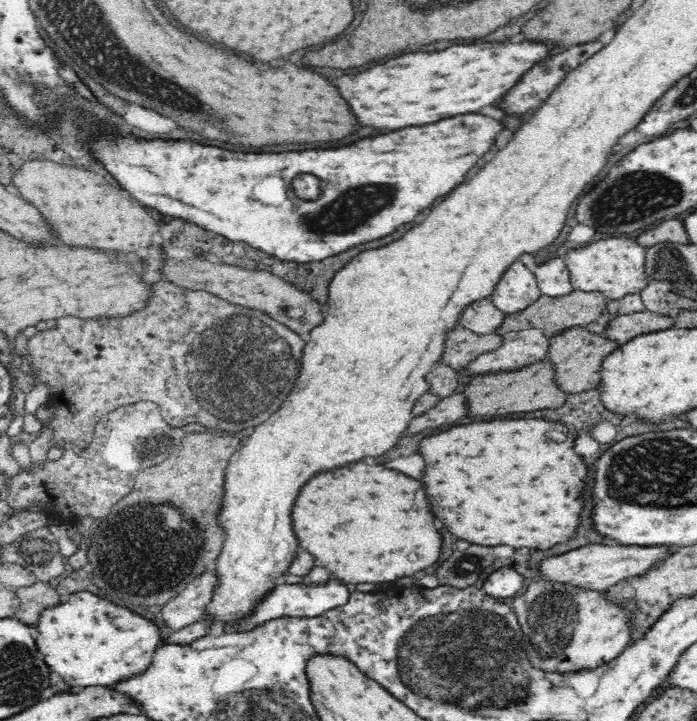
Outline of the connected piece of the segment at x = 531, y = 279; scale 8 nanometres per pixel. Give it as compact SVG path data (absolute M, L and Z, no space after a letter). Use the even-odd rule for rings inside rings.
M518 260L502 275L490 298L502 313L518 313L532 306L541 295L535 273Z

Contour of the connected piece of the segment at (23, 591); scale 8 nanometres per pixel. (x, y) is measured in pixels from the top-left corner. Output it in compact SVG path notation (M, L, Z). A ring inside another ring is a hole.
M38 580L30 586L14 589L14 594L19 601L19 606L13 618L28 626L32 624L38 626L40 614L62 602L62 597L56 593L55 589Z

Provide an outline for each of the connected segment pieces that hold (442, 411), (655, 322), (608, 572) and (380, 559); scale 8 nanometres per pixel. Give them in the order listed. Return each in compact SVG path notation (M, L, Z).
M460 389L450 396L441 397L438 404L422 414L422 418L416 418L414 422L410 422L410 428L420 430L426 426L440 426L446 422L456 422L458 418L466 416L468 410L467 394L463 389Z
M643 311L617 316L615 320L610 322L609 329L605 333L608 337L618 340L618 344L624 344L638 334L646 334L646 332L654 332L654 330L674 326L674 318L670 318L668 315L664 316L664 314L666 312Z
M588 544L578 550L572 550L562 556L554 556L542 562L542 572L549 580L558 582L571 582L572 584L586 586L592 590L609 590L621 580L642 576L645 572L656 569L670 555L675 553L672 546L600 546Z
M358 460L358 462L352 462L348 466L340 466L340 468L334 468L332 472L326 470L326 472L318 472L314 474L314 478L310 478L298 492L296 496L296 502L292 506L292 530L298 538L298 544L300 548L308 550L314 558L316 558L316 564L322 564L324 568L328 568L334 576L338 576L347 583L356 584L358 582L390 582L390 580L396 580L400 576L412 576L414 572L434 564L438 560L438 548L440 548L440 534L436 532L434 528L434 522L430 518L430 512L426 510L426 500L424 500L424 494L422 494L422 486L414 480L414 478L406 478L406 474L400 474L396 470L388 470L388 468L382 468L382 466L372 466L364 460Z

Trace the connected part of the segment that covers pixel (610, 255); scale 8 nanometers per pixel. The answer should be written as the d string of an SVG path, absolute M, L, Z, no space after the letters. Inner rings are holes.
M608 238L598 240L586 248L570 250L562 257L575 289L584 292L598 291L607 299L619 300L626 294L638 294L646 286L646 250L645 246L628 238Z

